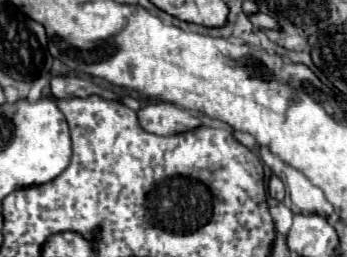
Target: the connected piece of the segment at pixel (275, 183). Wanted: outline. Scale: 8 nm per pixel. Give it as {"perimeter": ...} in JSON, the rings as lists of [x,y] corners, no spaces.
{"perimeter":[[[271,177],[271,181],[269,181],[269,195],[273,197],[273,199],[277,199],[277,201],[283,201],[283,197],[285,197],[285,187],[283,187],[283,181],[279,179],[279,177]]]}

